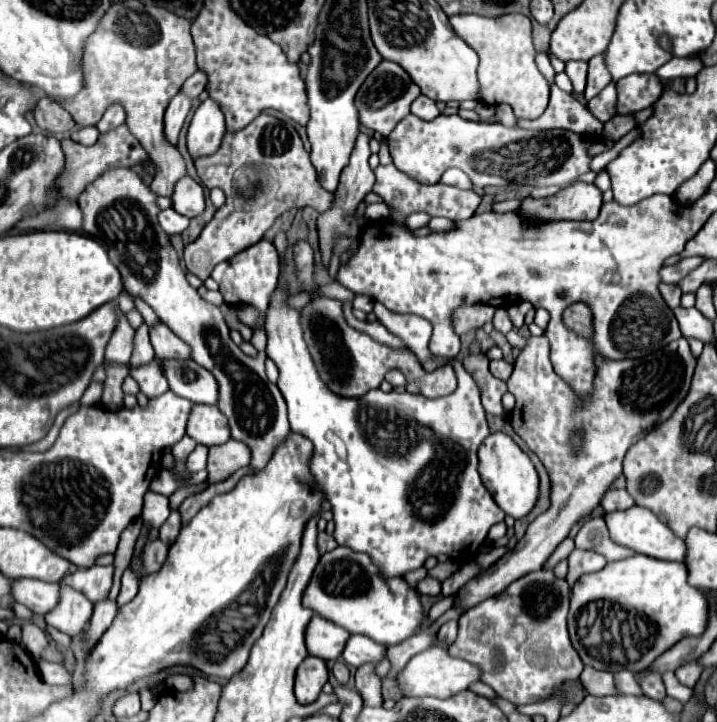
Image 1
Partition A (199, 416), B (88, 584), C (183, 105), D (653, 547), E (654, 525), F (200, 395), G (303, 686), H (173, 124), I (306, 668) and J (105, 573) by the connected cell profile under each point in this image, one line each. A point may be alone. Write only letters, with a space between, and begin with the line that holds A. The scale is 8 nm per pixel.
A
B J
C H
D E
F
G I

